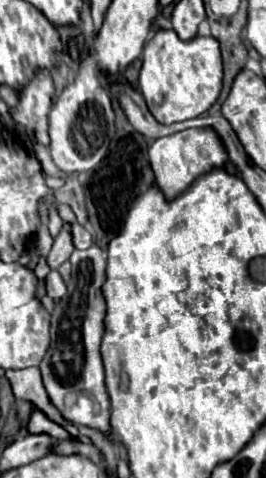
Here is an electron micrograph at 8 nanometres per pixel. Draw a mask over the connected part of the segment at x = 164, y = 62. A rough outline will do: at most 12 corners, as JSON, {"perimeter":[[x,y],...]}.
{"perimeter":[[158,30],[140,92],[156,122],[202,116],[218,100],[220,46]]}

